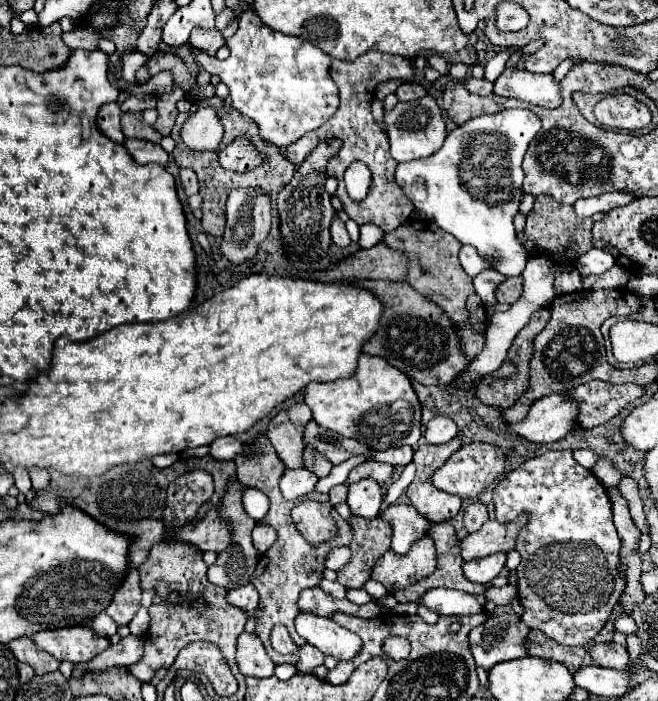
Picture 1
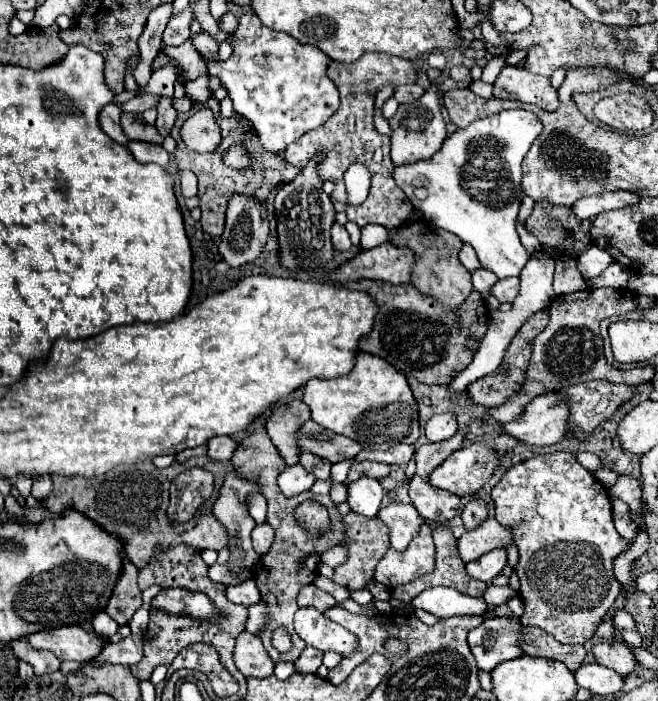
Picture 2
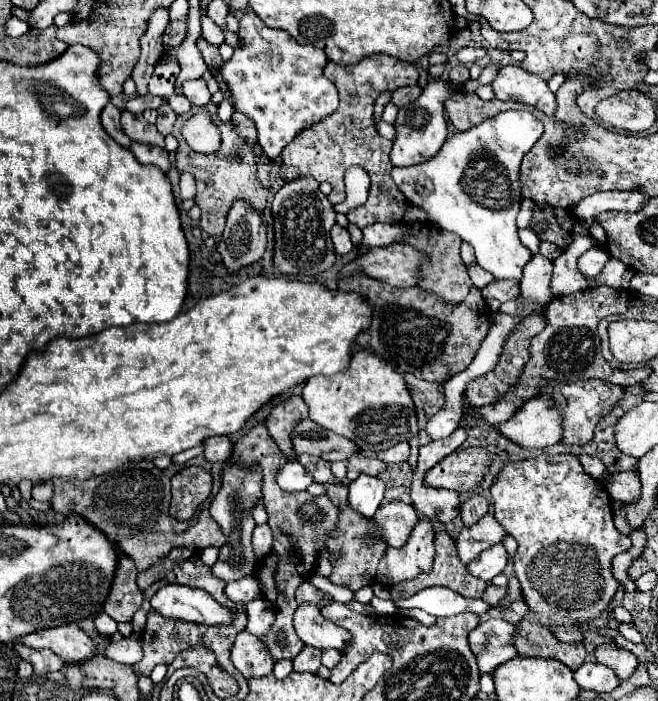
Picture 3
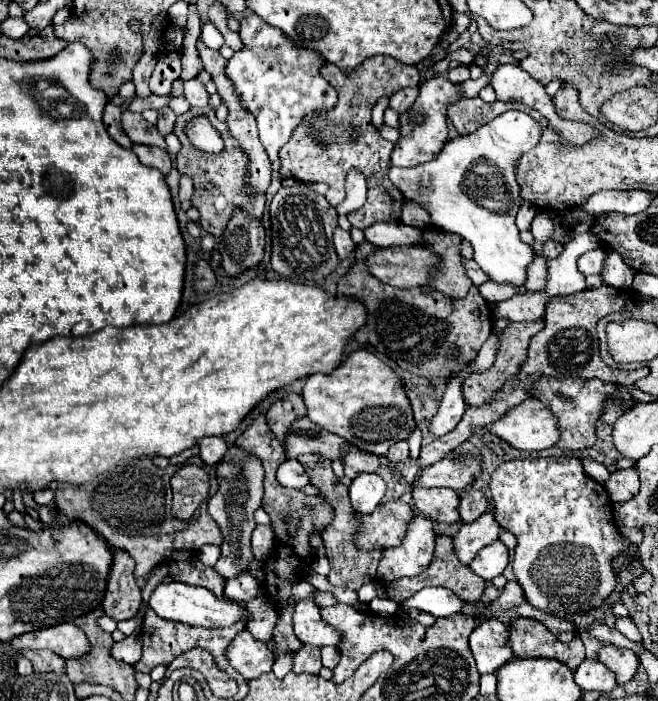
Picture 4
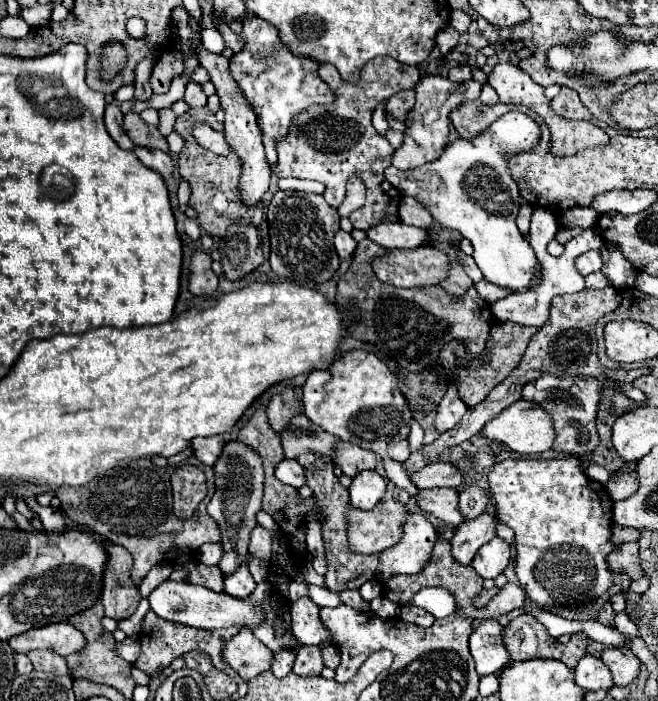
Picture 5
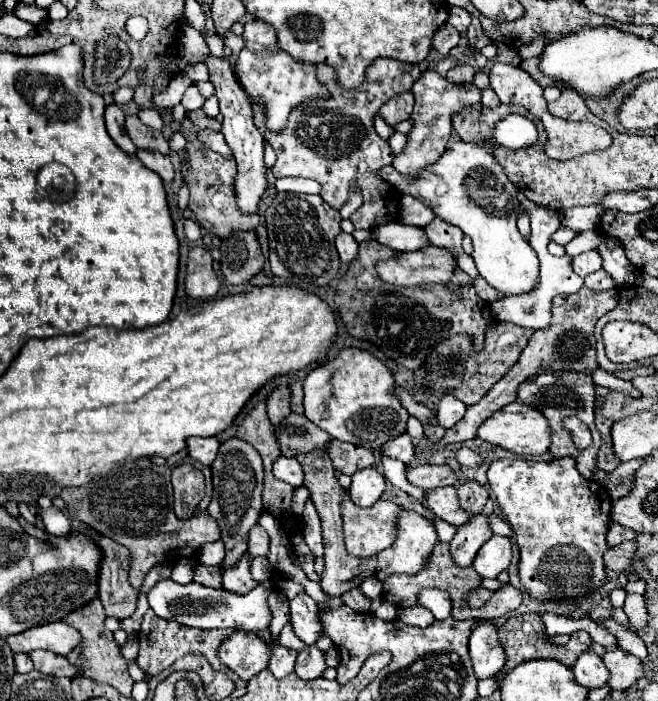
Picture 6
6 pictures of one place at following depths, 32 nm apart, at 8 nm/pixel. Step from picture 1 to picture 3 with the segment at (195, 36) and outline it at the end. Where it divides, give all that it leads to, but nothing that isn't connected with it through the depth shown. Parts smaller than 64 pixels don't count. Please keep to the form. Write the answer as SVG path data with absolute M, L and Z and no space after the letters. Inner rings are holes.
M200 36L200 38L196 40L196 46L198 46L204 62L206 62L210 68L216 68L216 66L220 66L220 64L224 62L224 60L220 58L220 54L218 54L218 46L210 44L204 36Z

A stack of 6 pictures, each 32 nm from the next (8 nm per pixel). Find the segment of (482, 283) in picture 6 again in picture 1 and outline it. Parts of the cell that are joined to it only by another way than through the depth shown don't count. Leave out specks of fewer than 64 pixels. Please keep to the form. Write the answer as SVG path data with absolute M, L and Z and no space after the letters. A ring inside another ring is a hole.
M508 278L504 284L498 286L496 290L496 298L498 302L508 302L508 304L514 304L520 296L522 296L522 278Z

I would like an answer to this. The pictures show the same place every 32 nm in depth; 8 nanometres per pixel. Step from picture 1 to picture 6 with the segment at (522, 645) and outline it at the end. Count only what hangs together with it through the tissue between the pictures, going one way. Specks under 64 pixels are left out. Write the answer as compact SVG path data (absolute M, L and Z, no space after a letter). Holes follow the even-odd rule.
M490 620L480 622L470 636L470 656L476 678L488 678L498 674L506 662L506 652L498 640L498 626Z

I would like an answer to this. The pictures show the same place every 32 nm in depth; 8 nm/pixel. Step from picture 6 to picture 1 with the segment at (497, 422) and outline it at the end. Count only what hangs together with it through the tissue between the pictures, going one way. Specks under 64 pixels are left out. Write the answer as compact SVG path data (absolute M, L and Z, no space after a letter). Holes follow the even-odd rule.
M552 394L544 396L544 400L536 400L532 404L528 416L522 422L510 424L510 428L536 444L556 442L564 438L576 426L578 402L568 394Z

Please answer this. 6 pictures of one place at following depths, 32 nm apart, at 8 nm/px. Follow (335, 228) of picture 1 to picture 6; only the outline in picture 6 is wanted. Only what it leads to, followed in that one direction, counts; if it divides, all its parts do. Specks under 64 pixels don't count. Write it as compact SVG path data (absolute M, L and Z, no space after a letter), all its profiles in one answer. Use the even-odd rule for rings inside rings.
M340 232L340 234L336 236L336 250L338 250L342 262L352 264L352 260L356 258L356 252L358 252L358 242L352 238L352 234Z

